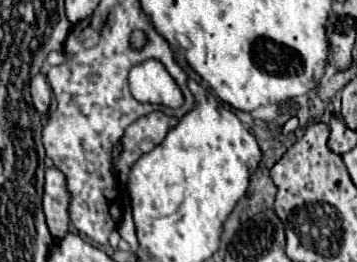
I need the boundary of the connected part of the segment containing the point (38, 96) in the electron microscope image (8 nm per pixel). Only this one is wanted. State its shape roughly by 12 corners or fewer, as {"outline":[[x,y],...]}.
{"outline":[[44,74],[32,78],[30,94],[40,114],[50,110],[52,90]]}

